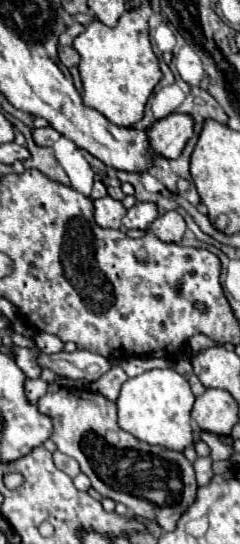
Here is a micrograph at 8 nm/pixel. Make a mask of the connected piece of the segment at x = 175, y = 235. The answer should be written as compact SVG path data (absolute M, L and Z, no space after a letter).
M166 212L154 220L150 230L162 240L162 242L180 242L186 232L186 222L178 212Z

